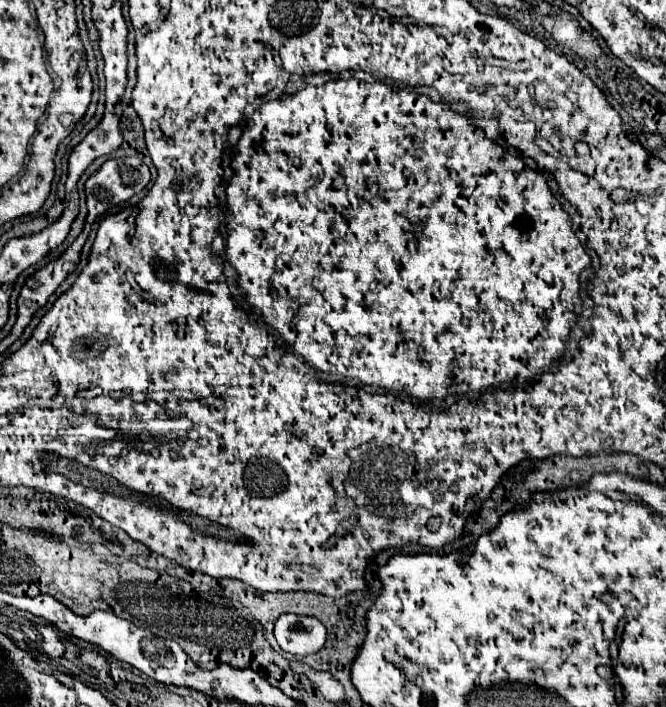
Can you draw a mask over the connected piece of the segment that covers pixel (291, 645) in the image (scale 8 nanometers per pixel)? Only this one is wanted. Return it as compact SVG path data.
M282 614L276 620L274 636L284 652L296 656L308 656L324 646L326 628L318 618L312 616Z

